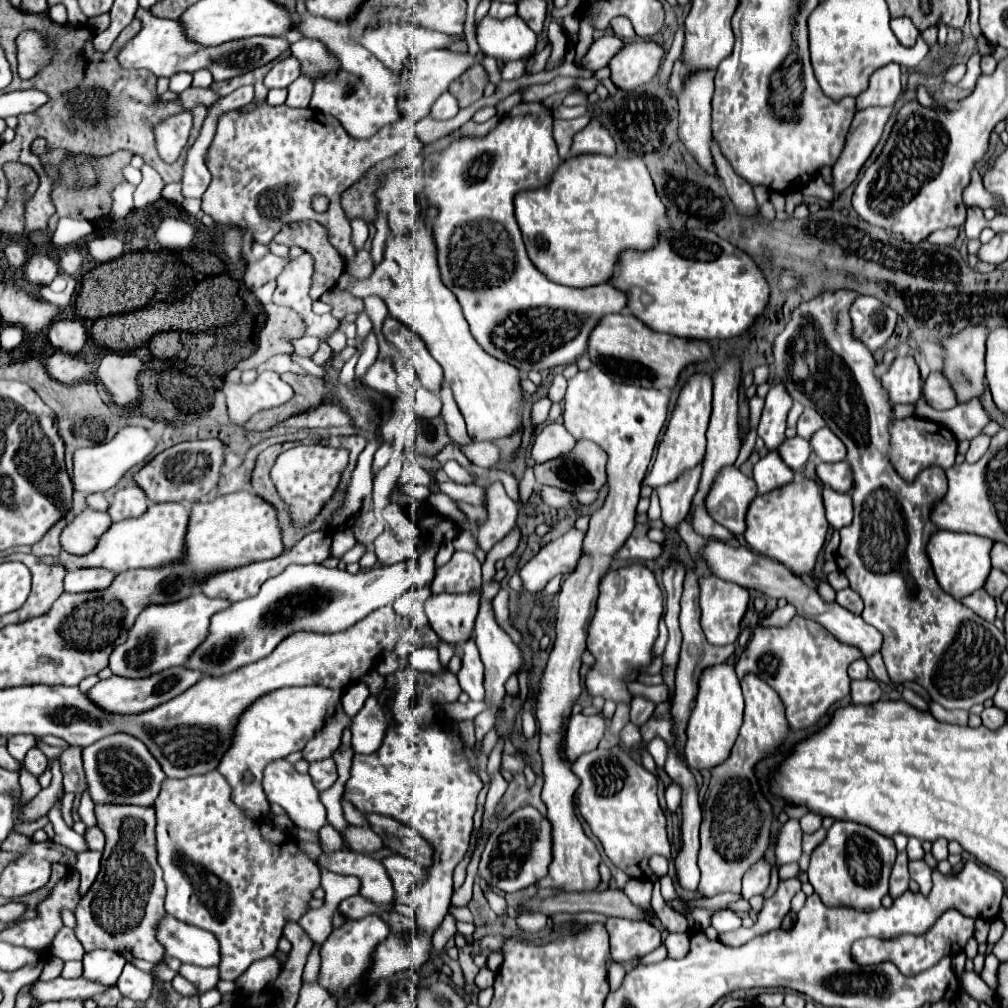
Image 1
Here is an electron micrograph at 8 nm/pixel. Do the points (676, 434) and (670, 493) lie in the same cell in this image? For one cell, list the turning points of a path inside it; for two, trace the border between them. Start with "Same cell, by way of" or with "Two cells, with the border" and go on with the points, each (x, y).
Two cells, with the border (653, 488), (672, 484), (675, 480), (681, 479), (685, 472), (696, 468), (698, 465), (702, 465)

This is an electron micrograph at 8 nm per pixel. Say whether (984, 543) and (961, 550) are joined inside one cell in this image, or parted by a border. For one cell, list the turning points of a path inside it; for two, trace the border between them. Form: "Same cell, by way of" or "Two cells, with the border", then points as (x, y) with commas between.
Same cell, by way of (973, 548)

